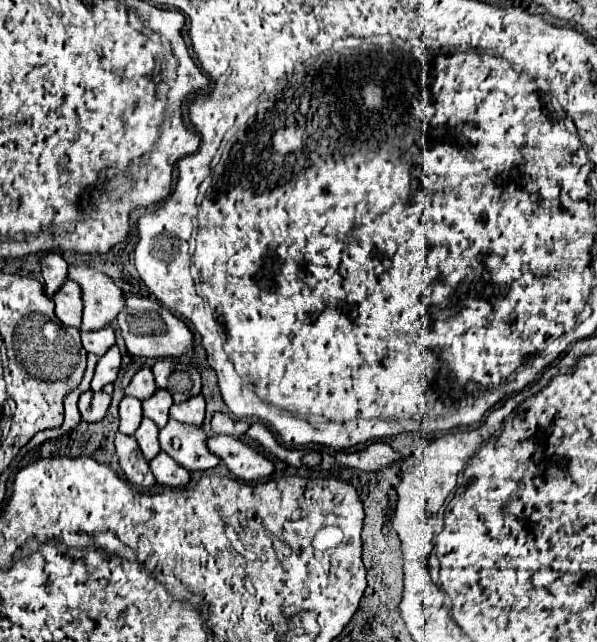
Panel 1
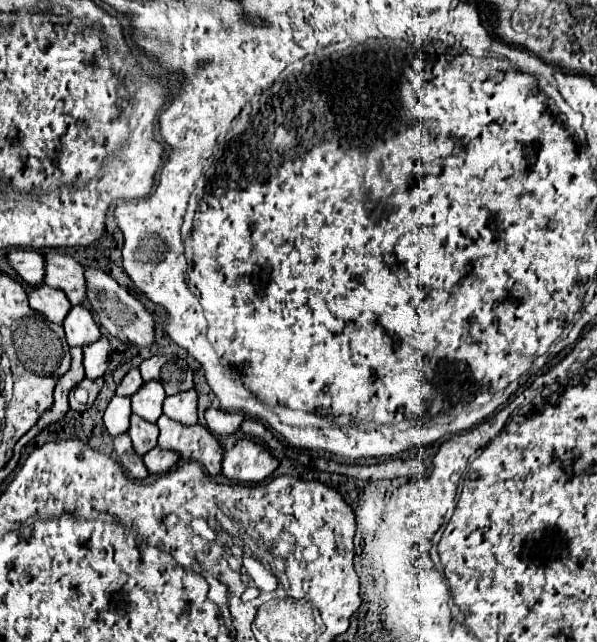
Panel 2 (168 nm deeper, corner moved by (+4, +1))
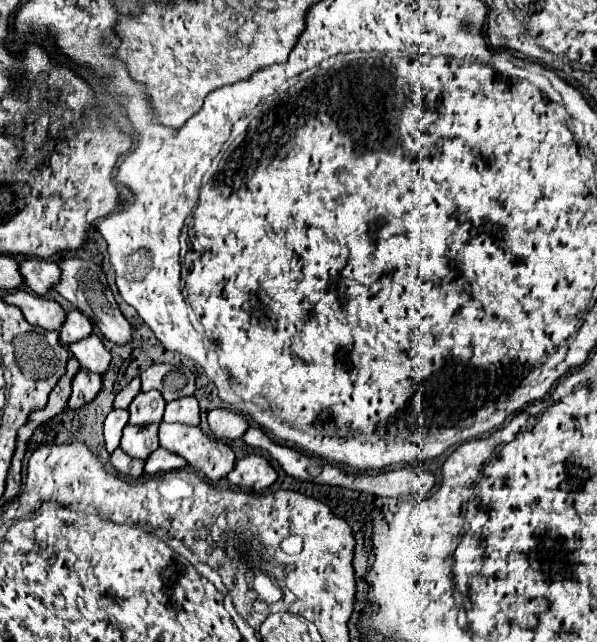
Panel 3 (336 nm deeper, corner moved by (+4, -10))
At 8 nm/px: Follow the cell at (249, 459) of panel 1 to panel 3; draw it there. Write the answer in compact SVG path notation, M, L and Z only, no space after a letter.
M244 456L234 464L234 470L228 474L230 484L252 490L252 492L260 492L266 490L268 486L272 486L276 482L276 470L270 466L270 462L264 456Z

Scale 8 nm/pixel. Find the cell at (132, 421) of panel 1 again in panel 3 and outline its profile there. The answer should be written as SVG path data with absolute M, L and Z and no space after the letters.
M112 410L106 416L104 422L104 440L106 440L106 450L108 454L112 454L122 438L122 430L128 424L128 410Z

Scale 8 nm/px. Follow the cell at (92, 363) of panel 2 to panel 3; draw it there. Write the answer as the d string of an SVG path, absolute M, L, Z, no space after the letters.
M90 334L82 340L70 344L70 352L76 356L80 366L90 368L92 372L104 374L110 366L110 352L104 348L98 334Z

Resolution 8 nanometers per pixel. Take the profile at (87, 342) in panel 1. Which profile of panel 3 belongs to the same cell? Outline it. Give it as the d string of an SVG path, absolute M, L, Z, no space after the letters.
M78 310L66 312L64 324L60 328L60 340L62 340L62 344L72 344L74 340L86 338L88 334L92 334L90 320L82 312L78 312Z

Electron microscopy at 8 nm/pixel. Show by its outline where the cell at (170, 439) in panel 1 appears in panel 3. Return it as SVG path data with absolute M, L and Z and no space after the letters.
M160 422L160 446L182 456L208 480L220 480L234 468L230 446L204 434L200 426Z

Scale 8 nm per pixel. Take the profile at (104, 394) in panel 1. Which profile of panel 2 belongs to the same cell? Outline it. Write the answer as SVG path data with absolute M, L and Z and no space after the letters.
M98 377L98 379L94 379L94 381L88 381L88 379L84 379L82 383L80 383L80 387L84 387L86 391L88 391L88 403L86 405L78 405L78 407L74 407L74 409L78 409L78 411L82 411L82 409L90 409L92 405L94 405L94 401L96 401L96 397L98 397L98 393L102 391L102 387L104 387L104 379L102 377Z

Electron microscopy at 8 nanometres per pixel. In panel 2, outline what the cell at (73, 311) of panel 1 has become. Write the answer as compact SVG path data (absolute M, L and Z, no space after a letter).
M48 285L36 287L28 295L28 299L30 299L30 307L34 311L42 313L52 323L62 323L64 317L68 315L68 311L72 309L66 293L62 293L62 289L52 289Z

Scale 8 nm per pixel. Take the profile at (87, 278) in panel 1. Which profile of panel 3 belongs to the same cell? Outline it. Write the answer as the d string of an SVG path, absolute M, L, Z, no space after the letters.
M38 258L22 260L18 270L24 284L38 296L44 296L58 282L58 276L60 276L60 268L56 262L38 260Z

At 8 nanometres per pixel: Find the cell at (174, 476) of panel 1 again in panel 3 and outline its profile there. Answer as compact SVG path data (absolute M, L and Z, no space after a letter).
M158 448L146 458L144 470L148 474L162 474L162 472L178 470L178 468L184 468L184 466L186 466L186 460L182 460L182 456L168 452L166 448Z

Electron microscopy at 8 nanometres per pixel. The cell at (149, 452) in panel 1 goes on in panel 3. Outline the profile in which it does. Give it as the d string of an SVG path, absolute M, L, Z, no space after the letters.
M128 424L124 428L120 448L128 452L128 456L146 460L158 446L160 446L158 444L158 424L146 424L146 426Z

